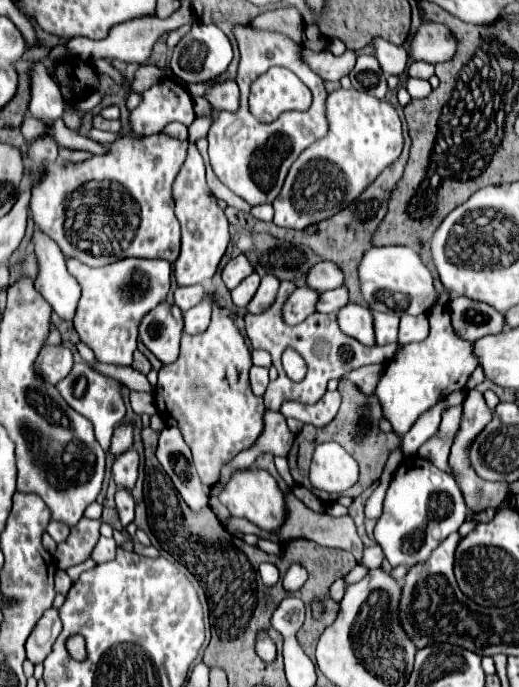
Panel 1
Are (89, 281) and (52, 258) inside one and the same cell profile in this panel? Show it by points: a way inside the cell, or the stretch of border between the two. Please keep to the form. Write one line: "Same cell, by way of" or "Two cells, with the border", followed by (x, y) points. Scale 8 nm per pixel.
Two cells, with the border (67, 258), (68, 271), (78, 280), (78, 283), (81, 287), (81, 297), (78, 301), (78, 306), (76, 307), (76, 314), (71, 324)

